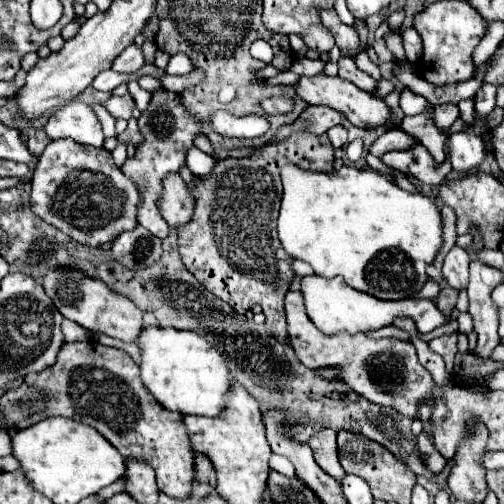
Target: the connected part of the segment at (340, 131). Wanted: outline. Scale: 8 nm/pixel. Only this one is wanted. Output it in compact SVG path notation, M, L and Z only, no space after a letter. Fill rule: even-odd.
M338 124L338 126L330 128L326 134L328 134L334 148L344 148L346 146L346 130L344 130L344 126Z

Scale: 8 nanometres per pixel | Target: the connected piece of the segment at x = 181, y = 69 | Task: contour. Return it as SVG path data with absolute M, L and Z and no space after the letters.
M176 54L170 58L168 66L166 66L166 72L170 76L182 76L182 74L188 74L192 70L192 62L186 54Z

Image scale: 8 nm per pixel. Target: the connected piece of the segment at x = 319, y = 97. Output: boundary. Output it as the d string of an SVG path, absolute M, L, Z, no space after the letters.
M318 74L314 78L306 78L302 76L298 84L294 84L294 90L298 92L298 96L302 96L302 100L306 104L320 104L320 106L328 106L328 108L334 108L338 110L342 116L346 116L354 126L358 128L380 128L380 126L388 126L390 124L390 108L386 106L384 100L360 90L358 86L354 86L352 82L348 80L342 80L340 76L336 78L330 78L326 74Z

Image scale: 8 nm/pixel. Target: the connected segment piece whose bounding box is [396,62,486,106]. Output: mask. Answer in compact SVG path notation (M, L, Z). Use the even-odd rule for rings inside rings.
M406 62L406 64L396 64L396 74L398 74L398 78L406 84L406 88L410 88L412 92L424 96L432 106L446 104L446 102L458 104L458 102L464 100L464 98L472 98L472 96L478 92L478 88L482 86L484 70L486 70L486 64L478 70L478 76L472 78L472 80L468 80L468 82L436 86L436 84L430 84L430 82L426 82L426 80L420 80L418 76L414 76L410 62Z

